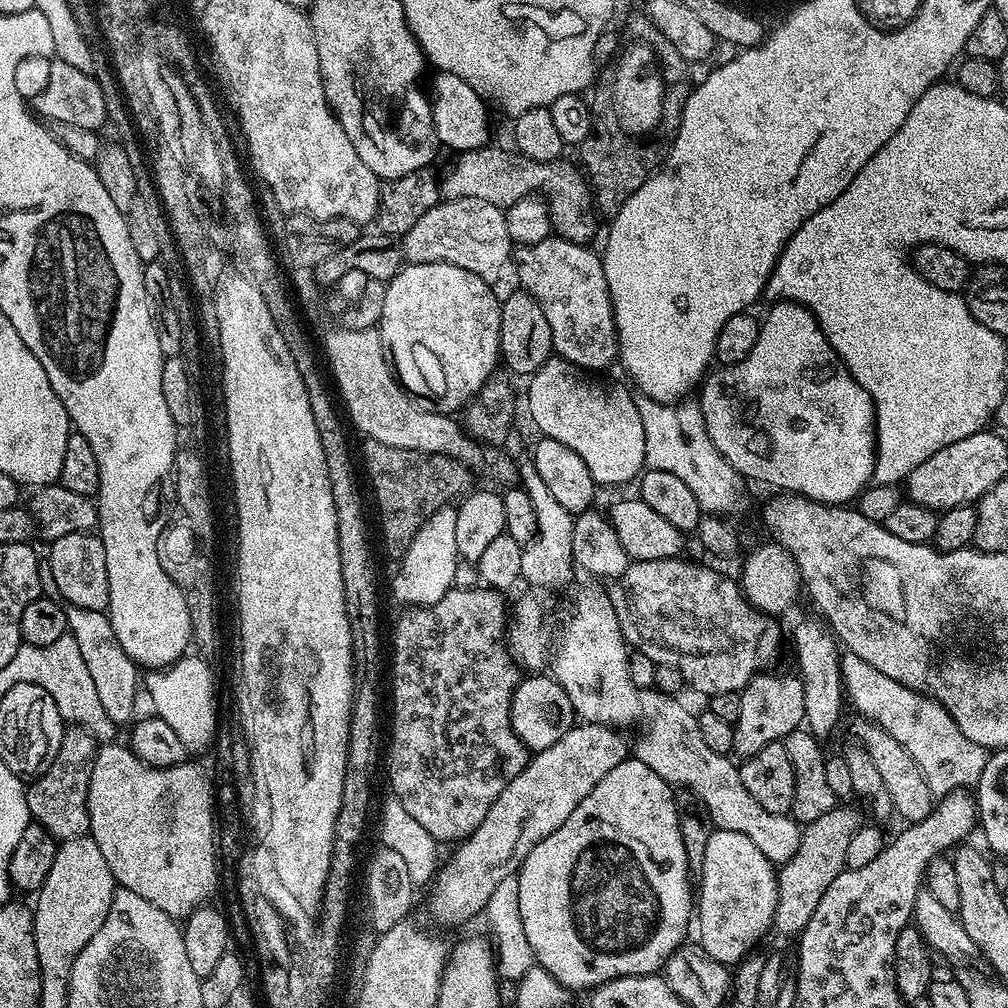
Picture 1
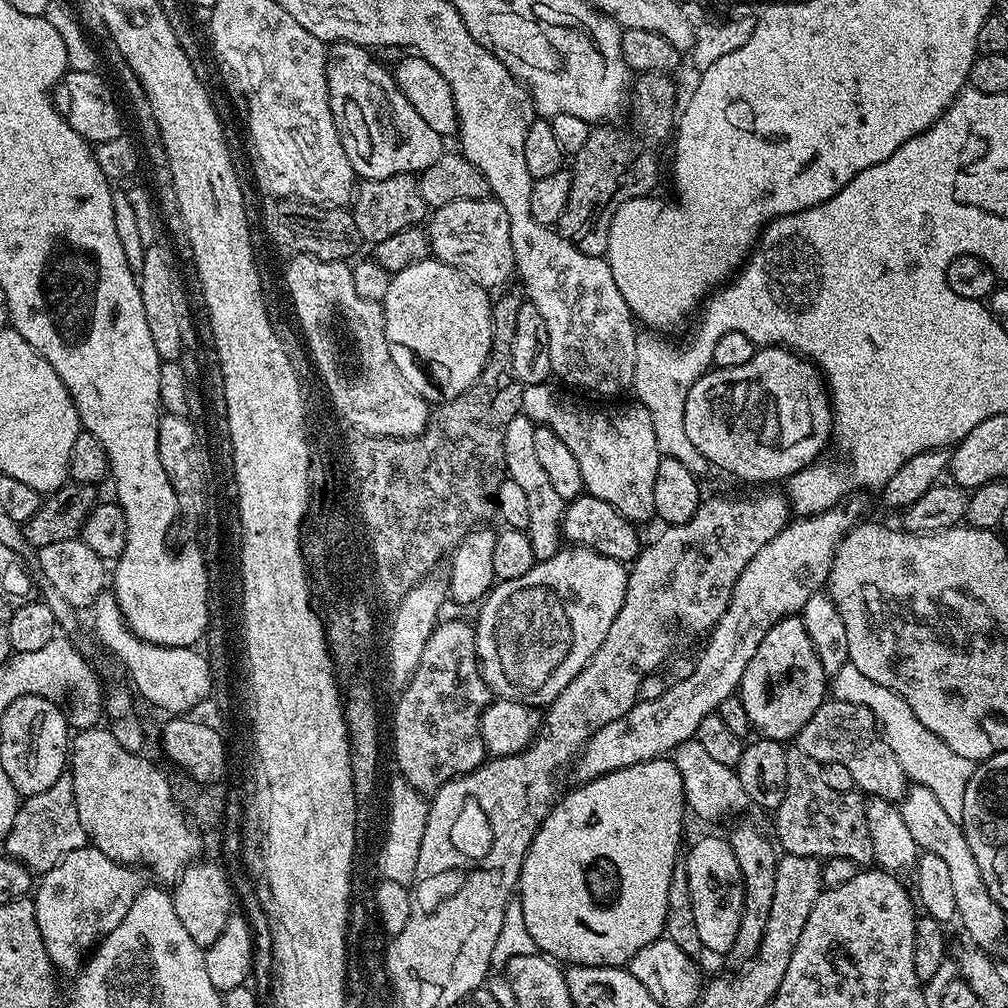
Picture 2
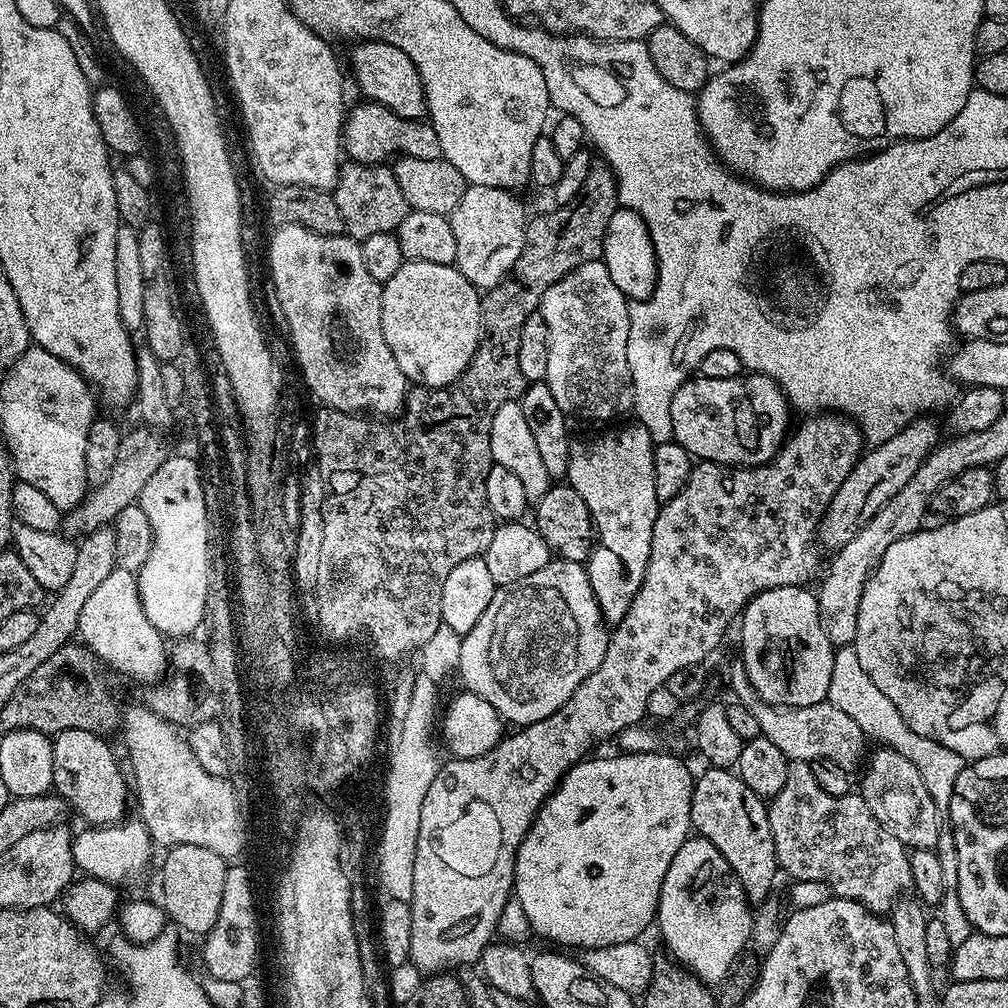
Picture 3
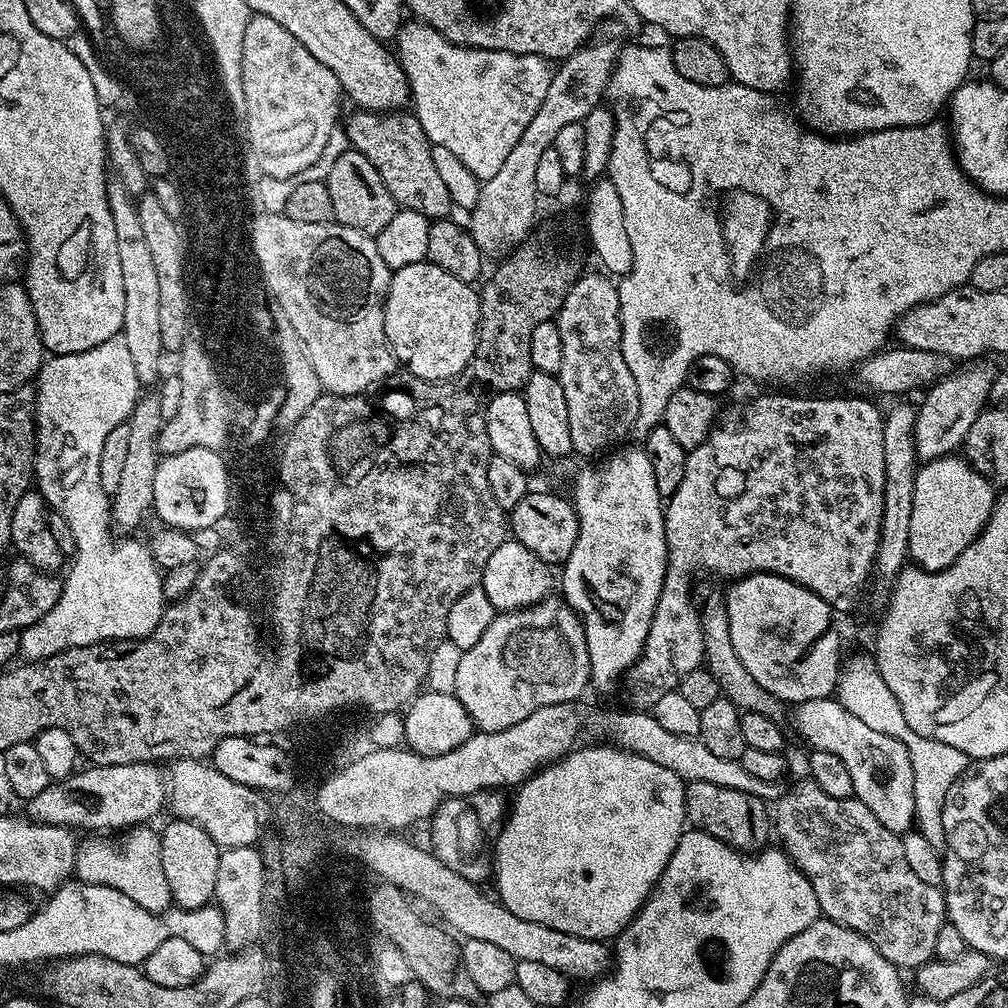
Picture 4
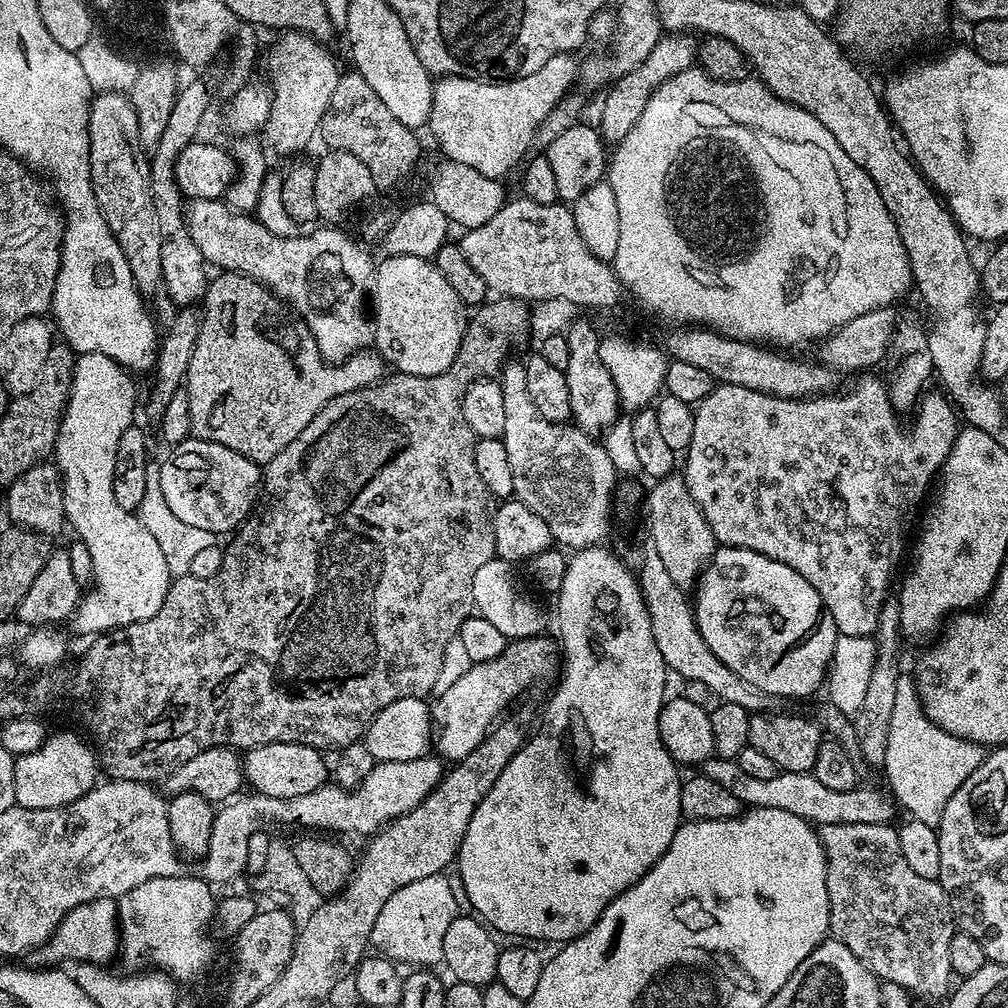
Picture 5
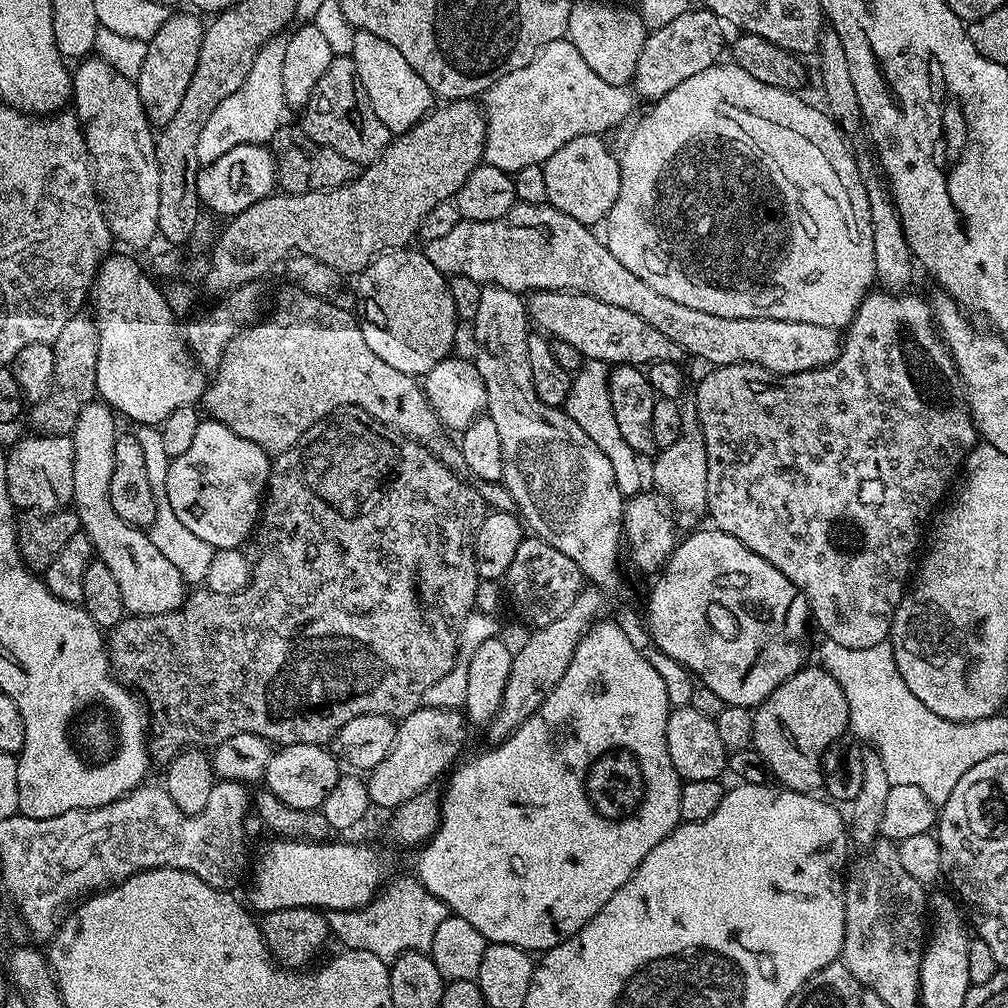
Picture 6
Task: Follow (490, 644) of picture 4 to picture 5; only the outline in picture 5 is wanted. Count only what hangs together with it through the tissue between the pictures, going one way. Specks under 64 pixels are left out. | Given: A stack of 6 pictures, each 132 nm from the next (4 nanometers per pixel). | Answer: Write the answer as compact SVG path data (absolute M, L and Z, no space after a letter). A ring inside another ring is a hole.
M548 634L505 643L504 652L493 660L473 664L466 674L462 674L462 678L458 678L458 682L454 682L454 686L450 686L450 690L446 690L446 694L438 697L438 703L444 707L444 716L437 715L434 720L438 729L439 755L448 762L465 760L523 692L530 691L535 684L557 679L556 667L559 664L561 667L562 656L557 641L555 644Z

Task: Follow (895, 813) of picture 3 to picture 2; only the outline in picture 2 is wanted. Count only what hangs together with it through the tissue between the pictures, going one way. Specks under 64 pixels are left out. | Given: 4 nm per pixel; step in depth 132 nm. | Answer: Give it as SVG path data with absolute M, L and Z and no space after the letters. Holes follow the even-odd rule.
M912 784L898 807L917 849L938 854L938 858L946 862L954 885L954 899L958 901L958 924L964 927L965 934L972 939L969 941L975 947L992 950L1004 936L1006 913L1000 909L998 902L994 902L986 882L982 882L982 870L978 870L978 862L974 862L974 854L970 850L970 842L966 842L963 828L957 820L950 818L950 814L946 814L946 810L942 810L938 798L934 798L934 794L930 794L930 790L921 784Z

